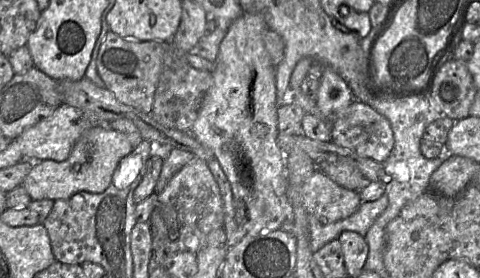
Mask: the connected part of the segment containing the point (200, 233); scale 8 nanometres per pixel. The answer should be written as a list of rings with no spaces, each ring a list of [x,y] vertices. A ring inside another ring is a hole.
[[[194,157],[170,179],[156,196],[148,223],[152,238],[161,239],[166,253],[189,250],[195,255],[209,232],[223,228],[223,200],[207,162]]]

